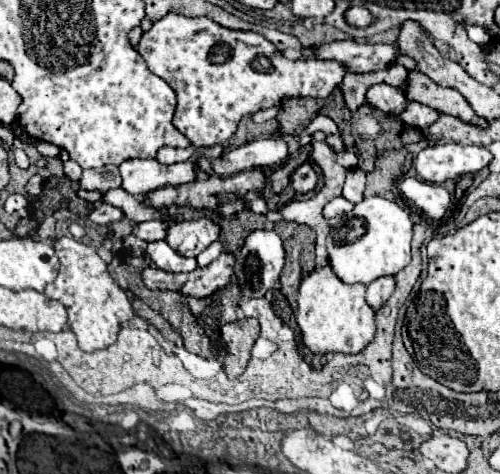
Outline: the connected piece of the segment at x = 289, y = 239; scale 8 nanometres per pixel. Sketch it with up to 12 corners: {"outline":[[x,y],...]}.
{"outline":[[280,220],[270,224],[286,250],[282,294],[296,310],[300,280],[314,268],[316,232]]}

